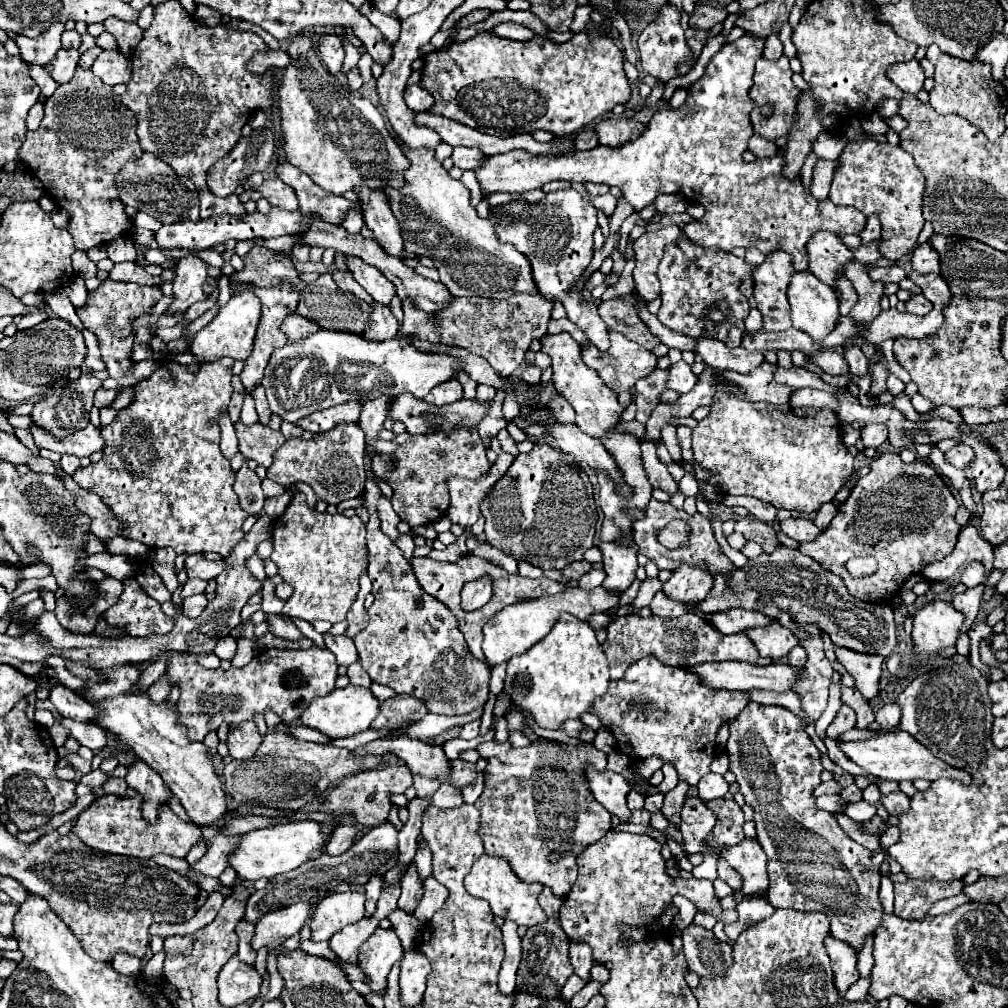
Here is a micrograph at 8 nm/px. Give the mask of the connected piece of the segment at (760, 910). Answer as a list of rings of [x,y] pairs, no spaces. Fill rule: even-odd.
[[[743,898],[739,904],[737,904],[737,922],[733,924],[725,924],[725,934],[731,938],[731,940],[737,940],[737,936],[753,926],[757,920],[765,920],[767,916],[773,914],[773,906],[765,900],[765,898]]]

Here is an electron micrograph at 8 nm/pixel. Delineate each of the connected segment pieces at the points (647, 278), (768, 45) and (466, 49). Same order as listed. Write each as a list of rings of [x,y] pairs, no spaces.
[[[663,226],[661,230],[647,232],[637,240],[637,266],[633,270],[635,290],[647,302],[655,300],[661,292],[657,280],[657,264],[665,252],[665,246],[685,240],[685,232],[679,226]]]
[[[773,34],[773,36],[769,36],[767,38],[767,42],[765,42],[765,50],[763,50],[763,58],[765,60],[779,60],[783,56],[783,44],[779,42],[779,38],[777,38],[777,34]]]
[[[481,30],[477,32],[473,38],[465,40],[465,42],[453,42],[449,44],[447,48],[443,50],[437,50],[437,52],[429,52],[423,56],[423,74],[421,74],[421,84],[425,90],[429,90],[435,98],[435,104],[429,108],[431,114],[437,114],[437,116],[445,116],[445,118],[451,118],[451,120],[457,120],[457,122],[463,122],[465,126],[471,126],[471,128],[479,128],[481,132],[487,132],[487,134],[495,134],[495,136],[501,136],[501,138],[507,138],[507,136],[515,136],[515,134],[533,134],[537,130],[547,130],[559,138],[563,136],[569,136],[573,132],[579,132],[585,124],[589,124],[591,120],[611,112],[617,104],[623,104],[629,100],[629,94],[631,94],[631,88],[629,88],[629,80],[623,72],[623,52],[613,44],[613,40],[605,34],[587,34],[587,32],[579,32],[575,34],[569,42],[565,44],[557,44],[557,42],[551,42],[549,38],[545,36],[535,36],[533,40],[529,42],[515,42],[515,40],[509,40],[509,38],[501,38],[501,36],[495,36],[491,30]]]

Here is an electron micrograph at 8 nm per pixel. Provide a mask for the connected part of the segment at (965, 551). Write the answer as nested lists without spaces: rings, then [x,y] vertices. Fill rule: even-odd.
[[[967,524],[961,528],[953,552],[945,560],[939,560],[937,564],[925,568],[921,574],[927,580],[949,580],[959,568],[971,562],[985,564],[989,574],[993,570],[993,546],[985,538],[981,538],[979,530],[973,524]]]

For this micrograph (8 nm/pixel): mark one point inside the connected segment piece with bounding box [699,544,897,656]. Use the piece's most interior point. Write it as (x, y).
(796, 584)

